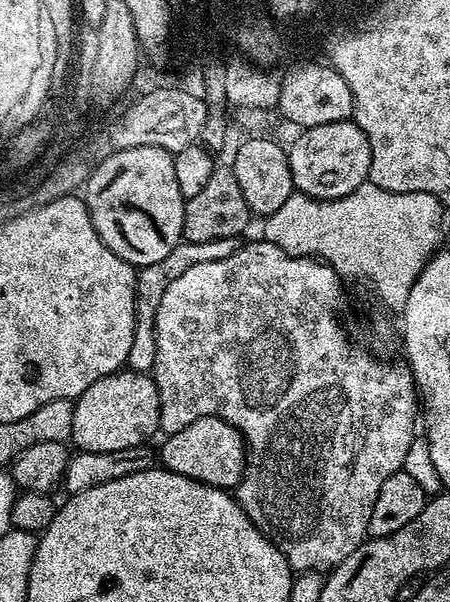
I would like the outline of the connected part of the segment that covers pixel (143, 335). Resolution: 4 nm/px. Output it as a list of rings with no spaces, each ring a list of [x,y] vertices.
[[[227,237],[226,239],[210,239],[206,242],[181,240],[179,245],[166,255],[166,259],[158,259],[158,263],[139,266],[136,274],[136,286],[134,287],[134,339],[130,343],[130,355],[127,368],[134,373],[151,374],[158,359],[158,339],[156,338],[156,316],[158,306],[162,303],[162,295],[166,287],[178,275],[194,267],[194,263],[210,263],[214,259],[226,259],[226,255],[234,255],[234,251],[242,244],[240,237]]]

